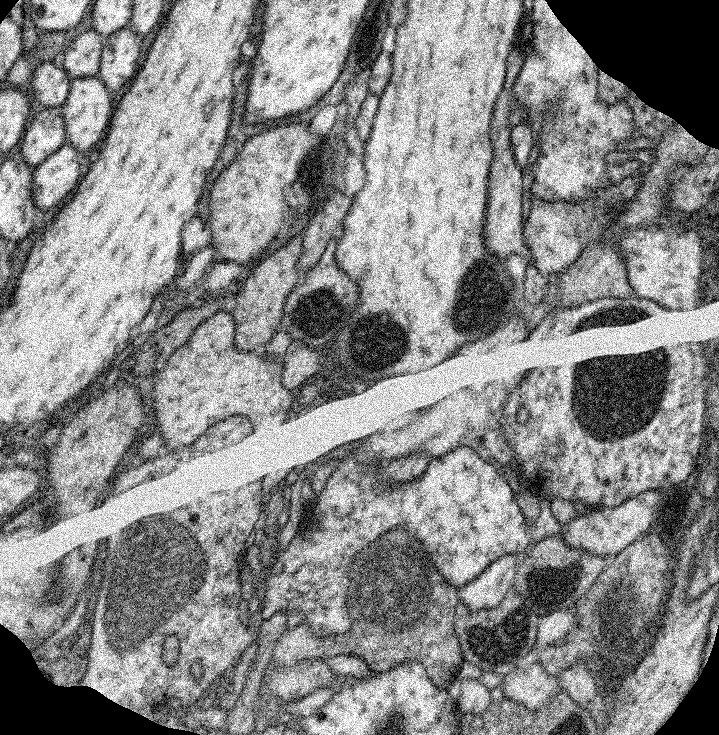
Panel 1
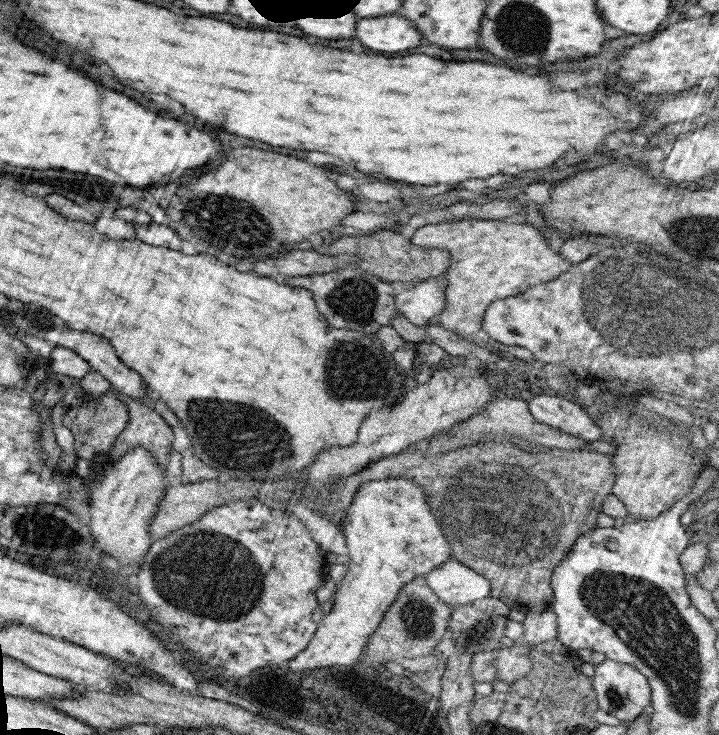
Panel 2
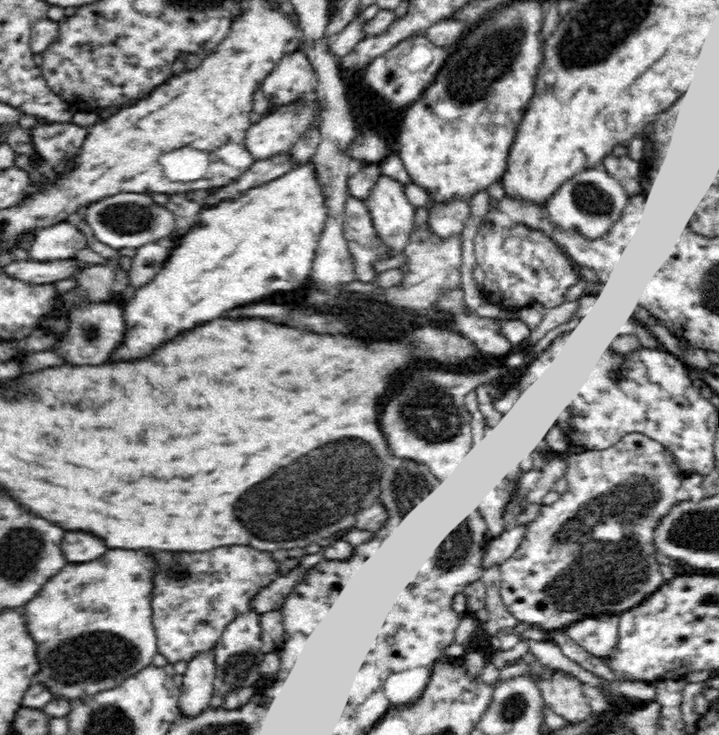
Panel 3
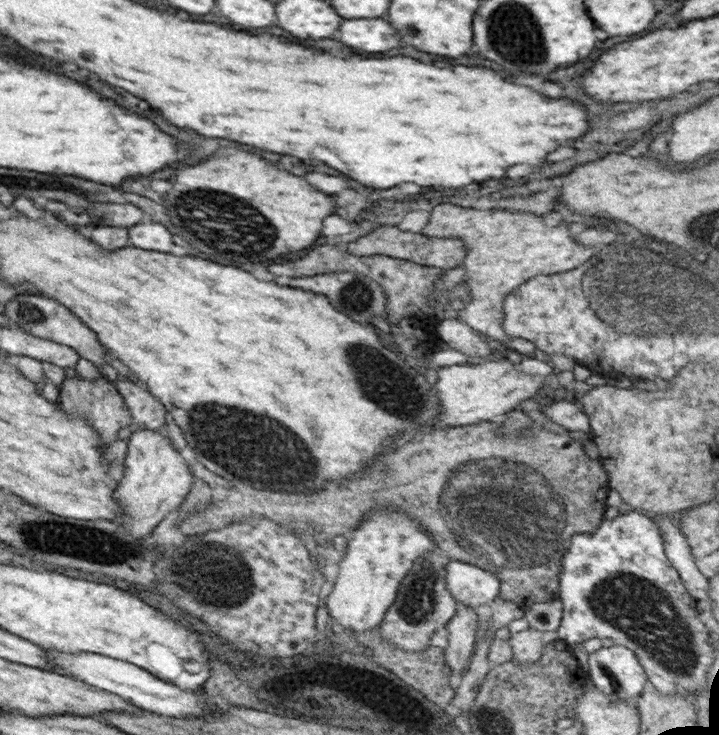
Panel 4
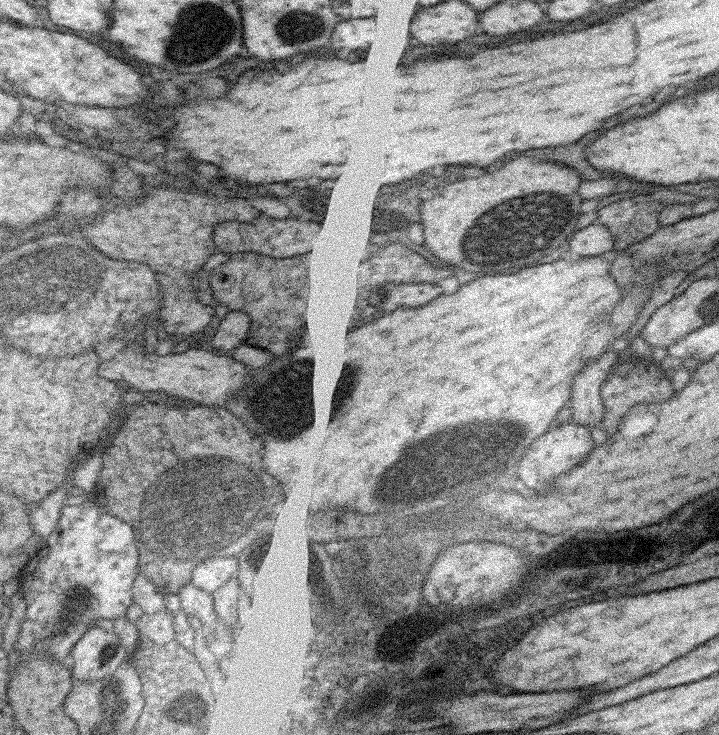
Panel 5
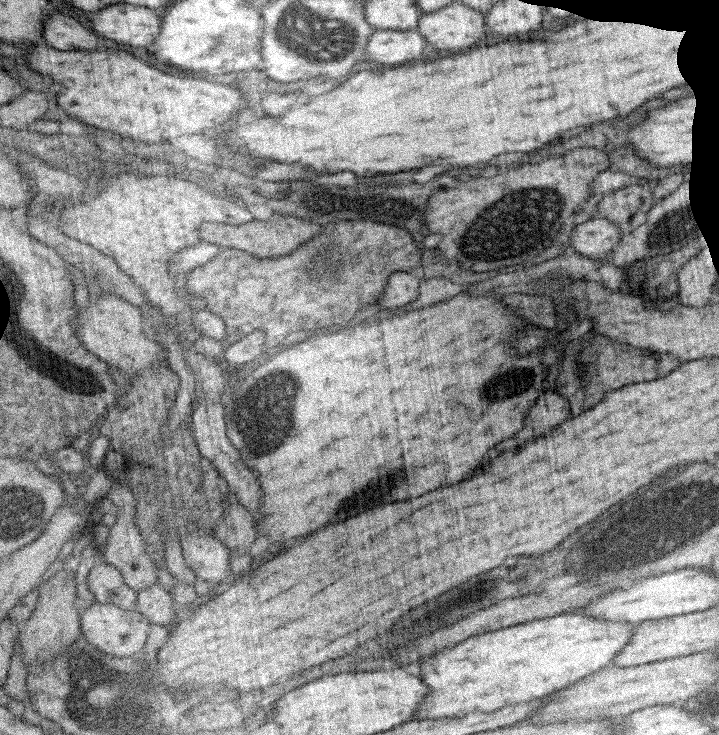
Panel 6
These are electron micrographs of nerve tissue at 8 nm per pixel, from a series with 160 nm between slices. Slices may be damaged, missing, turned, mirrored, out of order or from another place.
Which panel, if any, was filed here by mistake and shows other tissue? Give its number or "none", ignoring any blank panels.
3

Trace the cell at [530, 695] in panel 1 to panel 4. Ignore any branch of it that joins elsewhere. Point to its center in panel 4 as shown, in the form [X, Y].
[525, 645]

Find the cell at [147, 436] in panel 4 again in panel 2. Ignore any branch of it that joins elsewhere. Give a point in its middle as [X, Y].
[122, 505]

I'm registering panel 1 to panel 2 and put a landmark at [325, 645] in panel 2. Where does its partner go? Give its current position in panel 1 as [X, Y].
[603, 522]

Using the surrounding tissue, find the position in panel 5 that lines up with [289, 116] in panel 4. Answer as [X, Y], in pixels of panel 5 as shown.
[449, 121]

